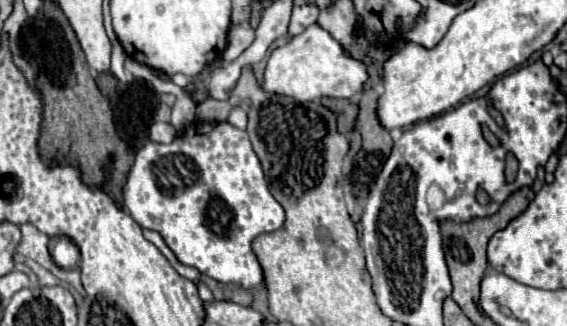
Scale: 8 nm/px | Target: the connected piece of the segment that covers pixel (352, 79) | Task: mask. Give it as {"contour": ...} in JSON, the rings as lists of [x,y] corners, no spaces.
{"contour":[[[312,24],[302,34],[290,38],[284,46],[272,50],[266,70],[262,90],[268,94],[290,96],[296,102],[314,102],[324,96],[330,98],[352,98],[362,92],[368,80],[366,66],[354,60],[342,50],[342,46],[318,24]]]}

